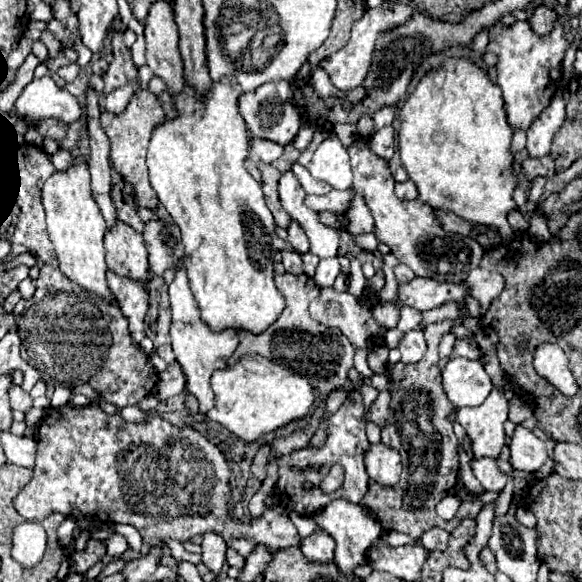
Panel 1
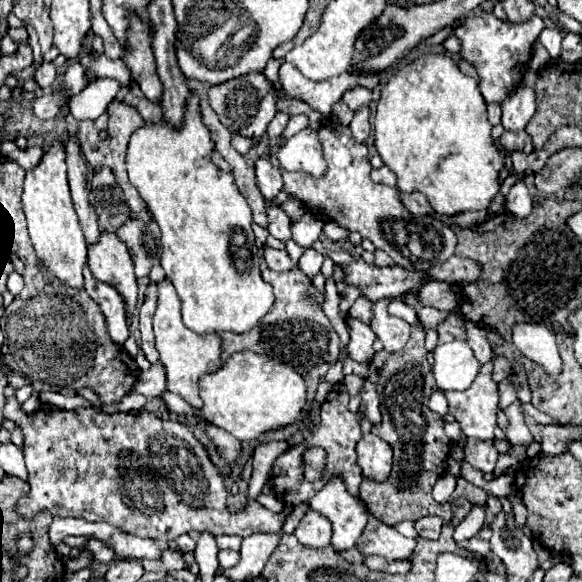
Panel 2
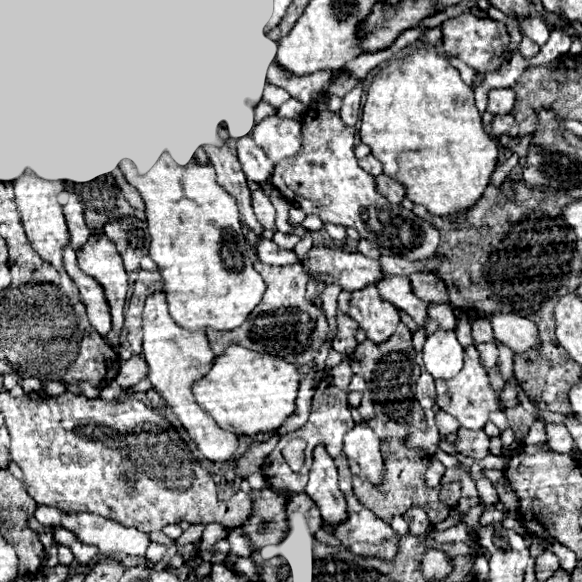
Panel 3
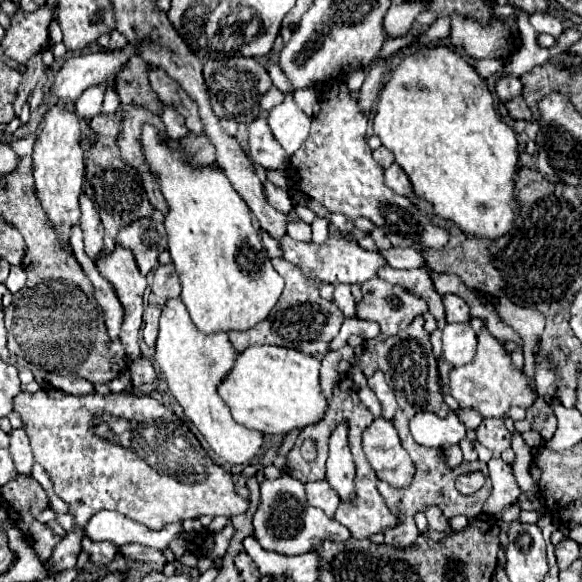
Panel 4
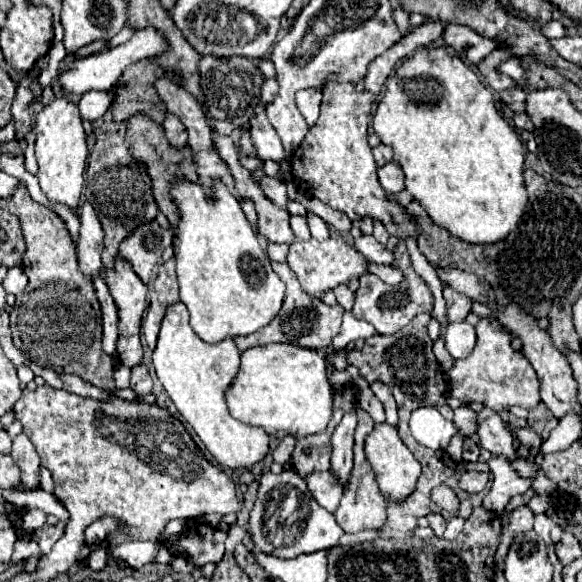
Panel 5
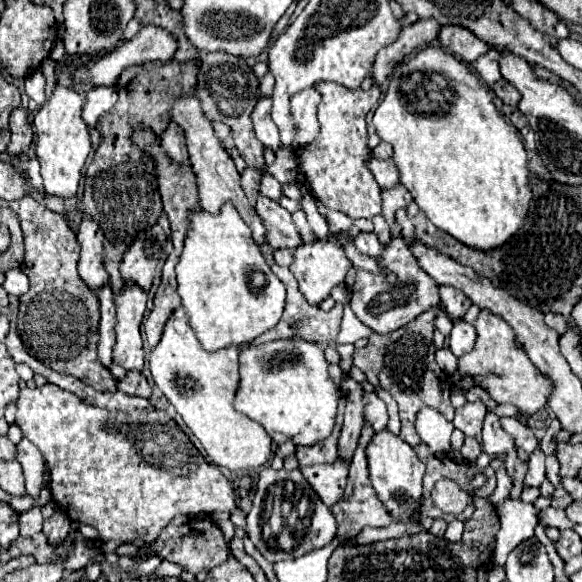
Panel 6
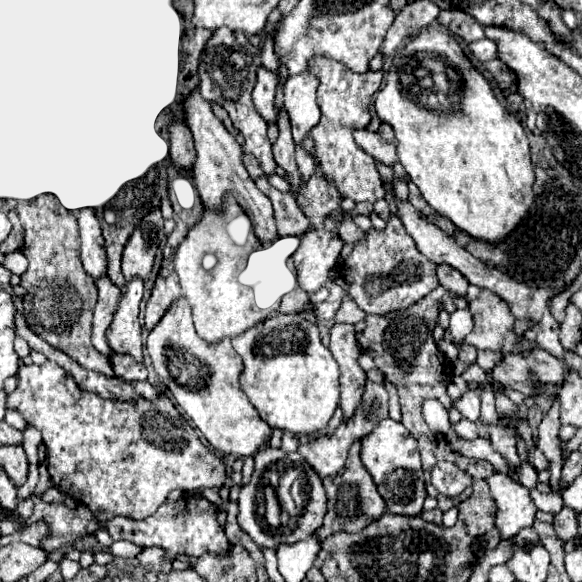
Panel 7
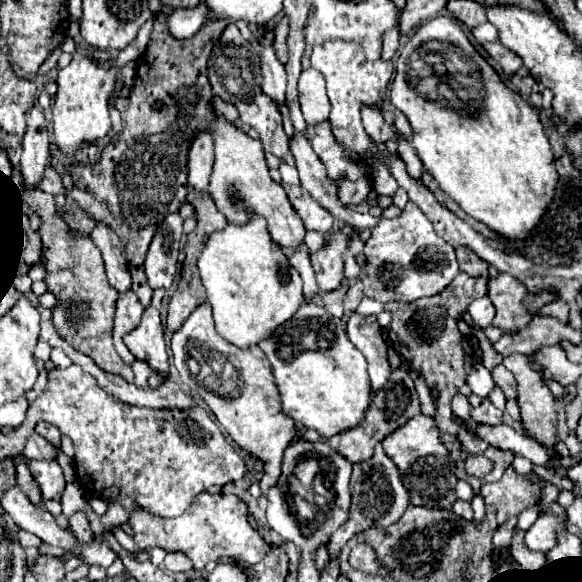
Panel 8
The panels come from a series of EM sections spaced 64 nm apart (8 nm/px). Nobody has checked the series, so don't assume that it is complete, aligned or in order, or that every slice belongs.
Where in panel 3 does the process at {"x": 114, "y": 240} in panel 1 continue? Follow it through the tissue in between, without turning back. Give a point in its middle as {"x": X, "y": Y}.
{"x": 100, "y": 260}

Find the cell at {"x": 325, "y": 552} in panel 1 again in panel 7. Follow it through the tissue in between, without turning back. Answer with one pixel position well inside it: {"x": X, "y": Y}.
{"x": 327, "y": 454}

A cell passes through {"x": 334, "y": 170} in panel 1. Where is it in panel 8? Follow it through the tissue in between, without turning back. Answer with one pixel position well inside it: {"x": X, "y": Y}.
{"x": 353, "y": 2}

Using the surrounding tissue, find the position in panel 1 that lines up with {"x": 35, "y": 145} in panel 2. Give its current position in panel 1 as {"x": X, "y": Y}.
{"x": 59, "y": 141}

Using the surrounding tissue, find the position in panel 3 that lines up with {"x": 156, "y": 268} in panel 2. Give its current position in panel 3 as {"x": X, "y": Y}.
{"x": 143, "y": 258}

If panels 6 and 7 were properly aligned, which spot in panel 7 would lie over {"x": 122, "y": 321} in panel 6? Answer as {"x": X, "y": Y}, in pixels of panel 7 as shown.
{"x": 120, "y": 301}

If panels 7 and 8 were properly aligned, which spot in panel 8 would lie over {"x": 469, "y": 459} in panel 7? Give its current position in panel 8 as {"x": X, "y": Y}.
{"x": 496, "y": 447}

